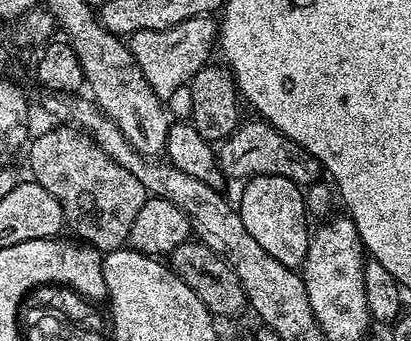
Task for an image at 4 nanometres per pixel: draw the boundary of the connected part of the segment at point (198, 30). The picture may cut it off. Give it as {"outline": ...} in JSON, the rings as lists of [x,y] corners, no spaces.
{"outline":[[[199,17],[175,27],[165,27],[159,31],[138,31],[129,36],[129,49],[159,99],[169,101],[176,89],[187,86],[193,75],[211,62],[210,50],[215,50],[219,29],[219,24],[212,20],[210,17]]]}

